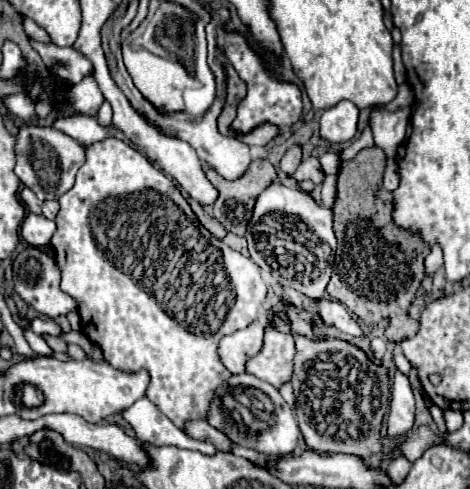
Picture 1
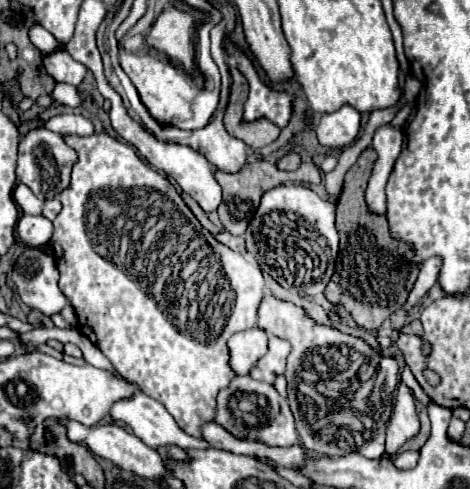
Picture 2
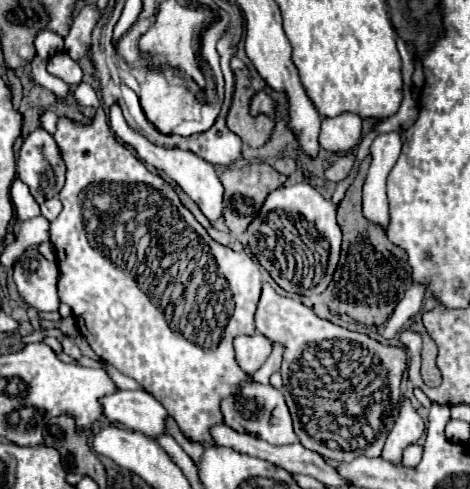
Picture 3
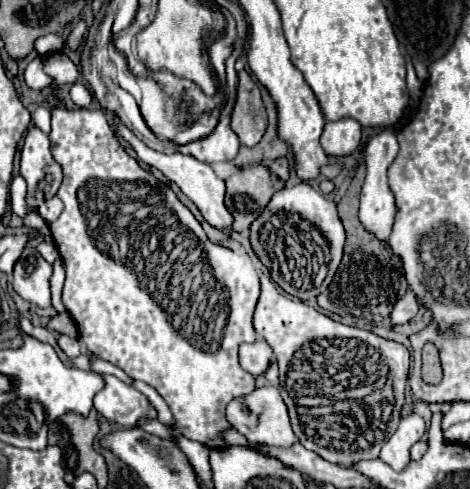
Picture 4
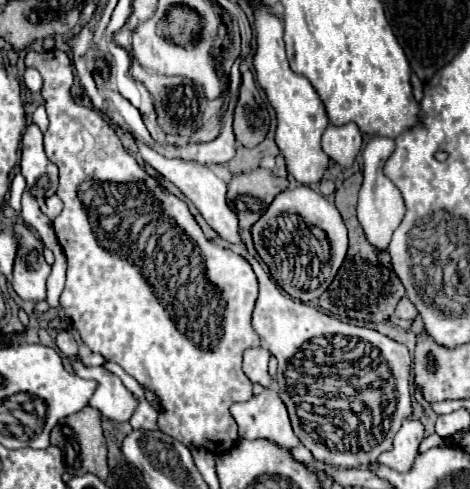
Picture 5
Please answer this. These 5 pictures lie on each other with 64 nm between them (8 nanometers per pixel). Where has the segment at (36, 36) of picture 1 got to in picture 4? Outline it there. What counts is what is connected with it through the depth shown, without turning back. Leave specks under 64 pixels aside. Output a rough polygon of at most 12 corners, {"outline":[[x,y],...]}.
{"outline":[[58,34],[36,40],[36,52],[44,58],[62,48]]}

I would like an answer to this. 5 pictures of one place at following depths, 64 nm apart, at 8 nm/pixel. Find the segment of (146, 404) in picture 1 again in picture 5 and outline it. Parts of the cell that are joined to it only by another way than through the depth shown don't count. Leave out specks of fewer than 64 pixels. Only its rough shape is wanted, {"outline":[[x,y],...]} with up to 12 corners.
{"outline":[[70,356],[78,376],[96,380],[90,406],[128,422],[136,400],[120,378],[102,366]]}

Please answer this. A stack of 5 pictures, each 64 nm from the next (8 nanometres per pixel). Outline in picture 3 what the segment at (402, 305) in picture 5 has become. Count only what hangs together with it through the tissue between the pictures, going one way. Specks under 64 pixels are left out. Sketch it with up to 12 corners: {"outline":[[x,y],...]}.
{"outline":[[412,284],[396,304],[384,338],[394,338],[420,312],[424,286]]}

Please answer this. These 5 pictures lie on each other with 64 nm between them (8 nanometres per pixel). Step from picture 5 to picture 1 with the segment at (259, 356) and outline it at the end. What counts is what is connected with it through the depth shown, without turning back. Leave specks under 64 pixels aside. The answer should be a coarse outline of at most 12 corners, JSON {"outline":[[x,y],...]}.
{"outline":[[264,326],[220,340],[220,358],[232,374],[244,374],[246,362],[264,344]]}

